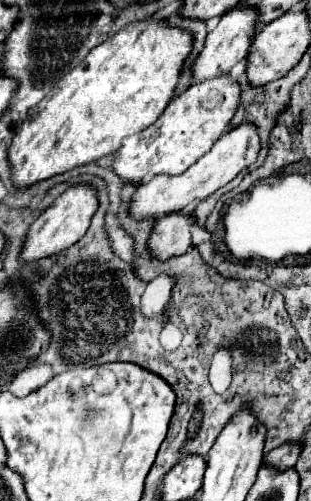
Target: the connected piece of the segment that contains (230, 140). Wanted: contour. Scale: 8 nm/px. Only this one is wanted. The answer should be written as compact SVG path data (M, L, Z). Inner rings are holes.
M254 125L234 127L230 133L224 133L214 143L214 147L206 155L202 155L184 173L180 173L180 175L154 175L150 181L142 183L130 199L130 207L128 207L130 217L134 217L138 221L142 221L146 217L158 219L164 213L182 211L188 205L192 205L194 201L204 201L208 195L212 195L214 191L224 187L228 181L232 181L242 169L246 169L250 163L254 163L258 157L258 149L260 149L260 139L258 139Z

